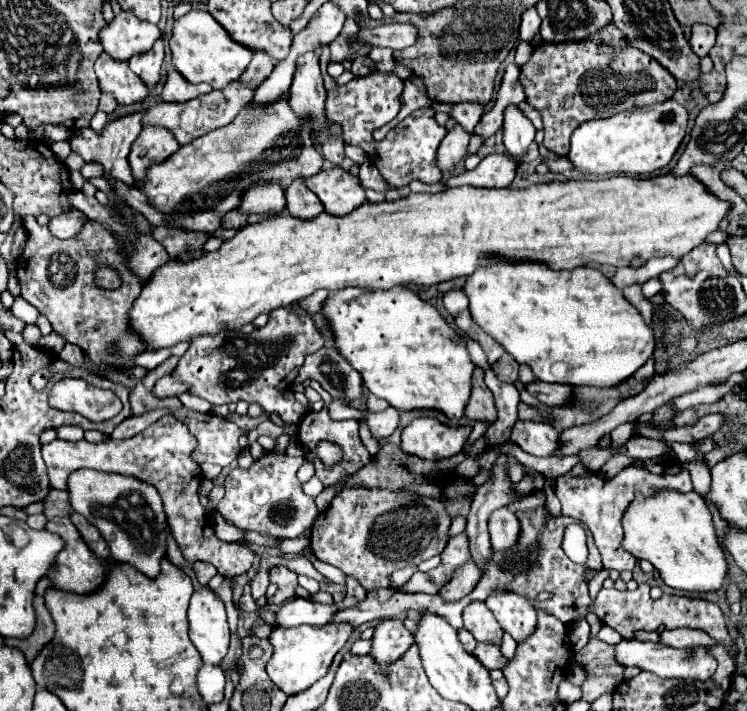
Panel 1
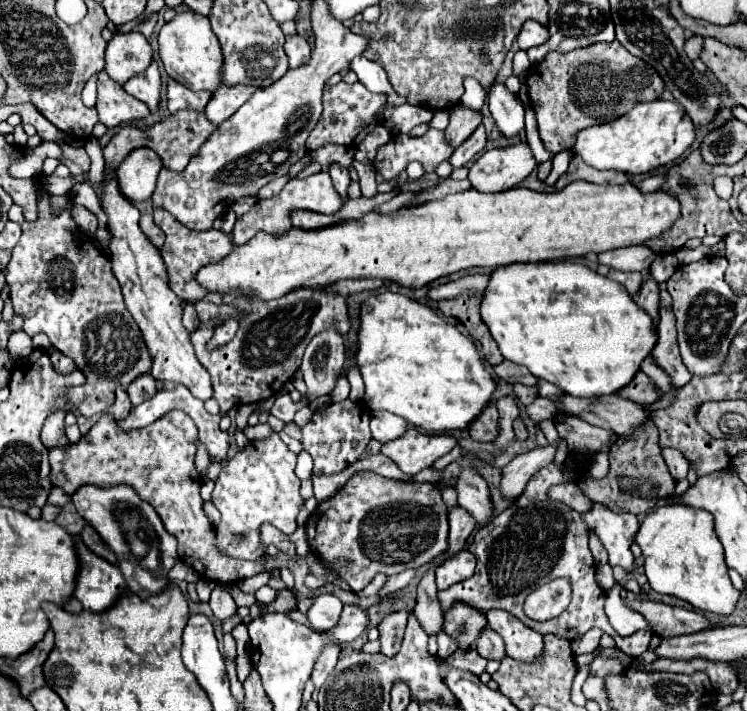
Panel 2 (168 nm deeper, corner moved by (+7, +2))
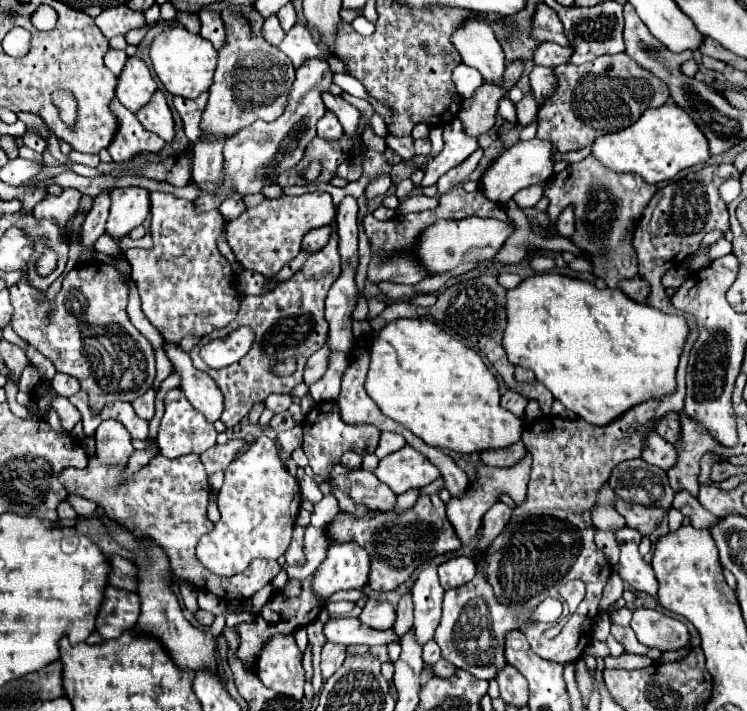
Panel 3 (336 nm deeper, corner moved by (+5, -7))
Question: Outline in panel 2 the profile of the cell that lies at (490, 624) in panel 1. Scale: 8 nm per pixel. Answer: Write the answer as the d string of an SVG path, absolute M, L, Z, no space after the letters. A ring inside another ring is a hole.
M484 626L480 630L478 640L476 640L476 650L480 656L484 656L488 660L502 660L506 656L504 642L502 642L500 634L494 632L490 626Z

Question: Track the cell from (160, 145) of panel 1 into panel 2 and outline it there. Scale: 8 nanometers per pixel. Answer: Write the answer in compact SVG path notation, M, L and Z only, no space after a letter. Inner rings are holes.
M136 148L132 150L118 170L120 190L132 202L146 200L152 196L156 188L158 172L162 170L162 160L152 148Z

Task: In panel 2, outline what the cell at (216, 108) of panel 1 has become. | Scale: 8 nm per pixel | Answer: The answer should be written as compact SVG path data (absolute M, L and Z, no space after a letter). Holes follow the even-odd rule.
M178 110L170 118L154 122L150 128L140 128L136 124L124 124L118 130L118 134L114 134L114 138L104 148L106 170L118 168L118 164L124 160L124 154L128 154L128 150L134 150L134 148L140 148L140 146L148 146L148 148L156 150L166 168L184 170L184 164L188 164L188 158L192 158L192 154L196 154L196 150L212 134L212 130L216 130L216 126L206 118L204 110L202 112L198 112L198 110Z

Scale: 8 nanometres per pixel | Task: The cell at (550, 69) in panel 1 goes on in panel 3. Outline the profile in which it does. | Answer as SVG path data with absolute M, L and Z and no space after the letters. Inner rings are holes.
M626 53L604 55L586 65L560 65L556 67L556 77L558 77L558 91L538 111L538 119L540 119L538 137L554 143L554 151L560 153L578 151L586 145L592 145L600 135L616 133L630 127L646 109L660 107L670 97L668 87L662 81L658 81L648 69L642 69Z

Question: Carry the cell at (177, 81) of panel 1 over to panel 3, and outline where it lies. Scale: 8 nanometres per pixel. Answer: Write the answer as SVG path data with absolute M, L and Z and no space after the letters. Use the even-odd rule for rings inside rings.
M202 93L196 99L174 97L174 107L176 107L176 111L182 117L184 133L186 133L186 137L192 143L196 143L200 139L200 135L202 135L202 131L200 131L200 117L202 117L202 111L206 107L206 101L208 101L208 93Z

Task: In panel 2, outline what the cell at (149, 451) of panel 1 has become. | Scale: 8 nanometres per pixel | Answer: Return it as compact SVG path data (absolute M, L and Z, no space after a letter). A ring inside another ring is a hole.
M170 410L156 422L140 430L116 430L116 420L102 416L78 444L48 448L52 484L68 496L84 484L112 486L132 484L136 492L150 502L162 518L166 530L178 540L178 556L194 568L202 578L234 584L238 580L260 574L262 562L232 558L218 550L214 526L202 510L200 474L194 466L198 450L196 424L180 410Z

